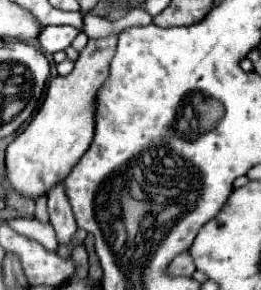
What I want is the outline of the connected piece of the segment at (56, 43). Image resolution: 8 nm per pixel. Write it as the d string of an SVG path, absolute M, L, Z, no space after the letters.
M47 26L39 34L39 42L47 52L59 52L71 46L79 32L73 26Z

